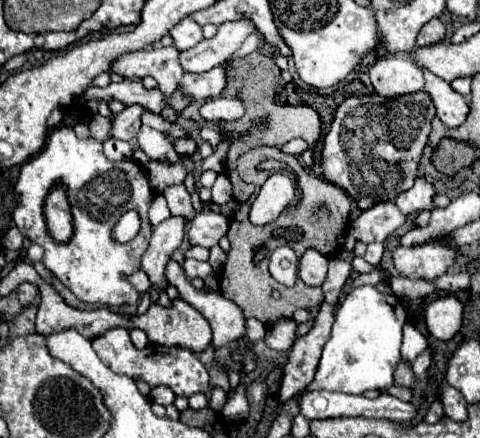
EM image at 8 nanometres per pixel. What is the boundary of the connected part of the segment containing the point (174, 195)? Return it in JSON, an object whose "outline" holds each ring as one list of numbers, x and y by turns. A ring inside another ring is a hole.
{"outline":[[184,185,168,187,162,195,166,197,168,207,170,207,170,213,174,217,188,217,188,221,192,221,194,209,192,209,192,203,190,203,190,193,186,191]]}

